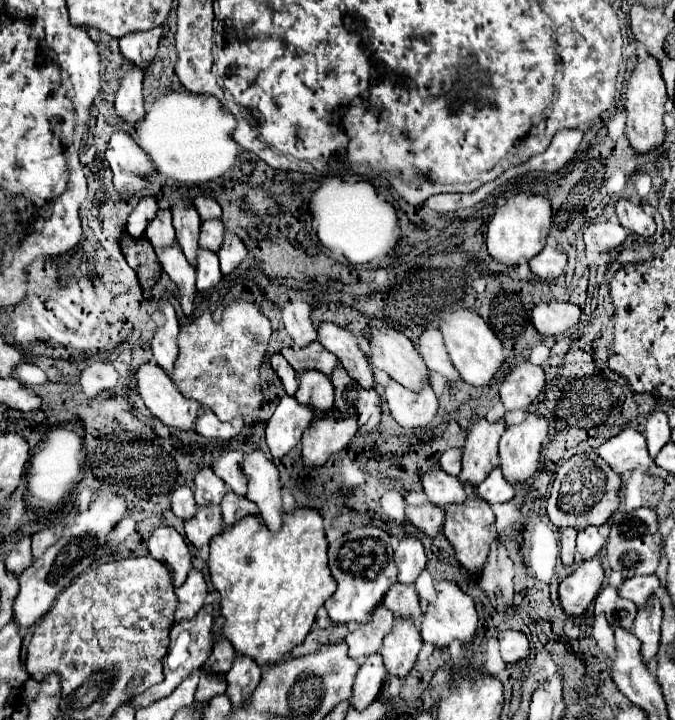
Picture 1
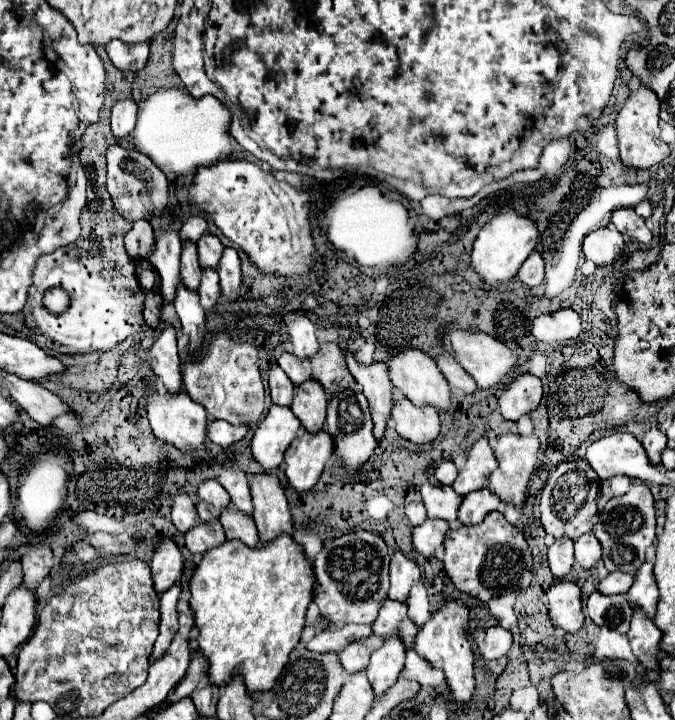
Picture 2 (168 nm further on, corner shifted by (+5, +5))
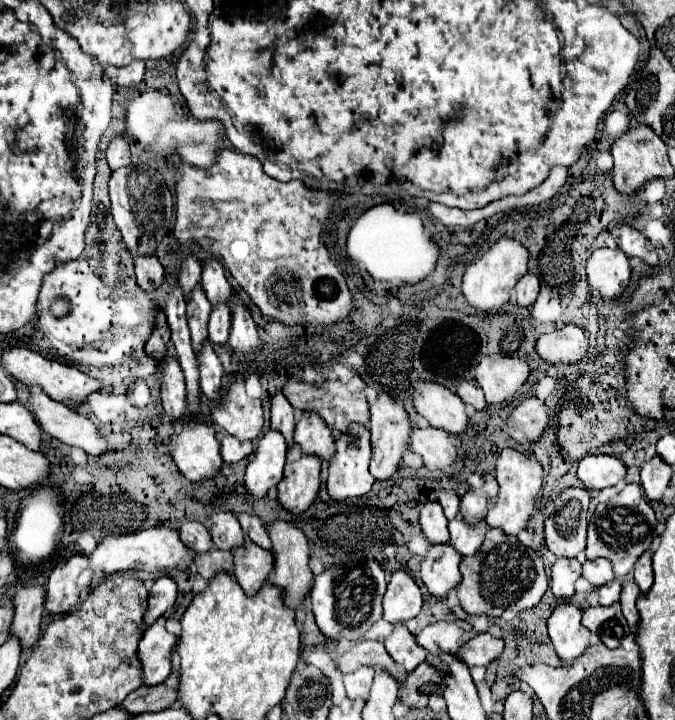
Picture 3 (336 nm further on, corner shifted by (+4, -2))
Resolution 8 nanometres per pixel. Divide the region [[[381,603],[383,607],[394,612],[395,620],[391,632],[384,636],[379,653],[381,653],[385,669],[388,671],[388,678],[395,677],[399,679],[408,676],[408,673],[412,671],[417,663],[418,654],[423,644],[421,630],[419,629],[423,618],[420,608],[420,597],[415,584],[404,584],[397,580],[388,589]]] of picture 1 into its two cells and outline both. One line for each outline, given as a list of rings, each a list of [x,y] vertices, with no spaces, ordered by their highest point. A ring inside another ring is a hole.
[[[397,580],[388,589],[381,603],[383,607],[393,611],[395,616],[409,618],[416,622],[416,626],[421,625],[423,613],[415,584],[404,584]]]
[[[395,616],[392,630],[384,636],[379,650],[388,671],[388,678],[408,676],[417,663],[422,644],[421,630],[416,622]]]

